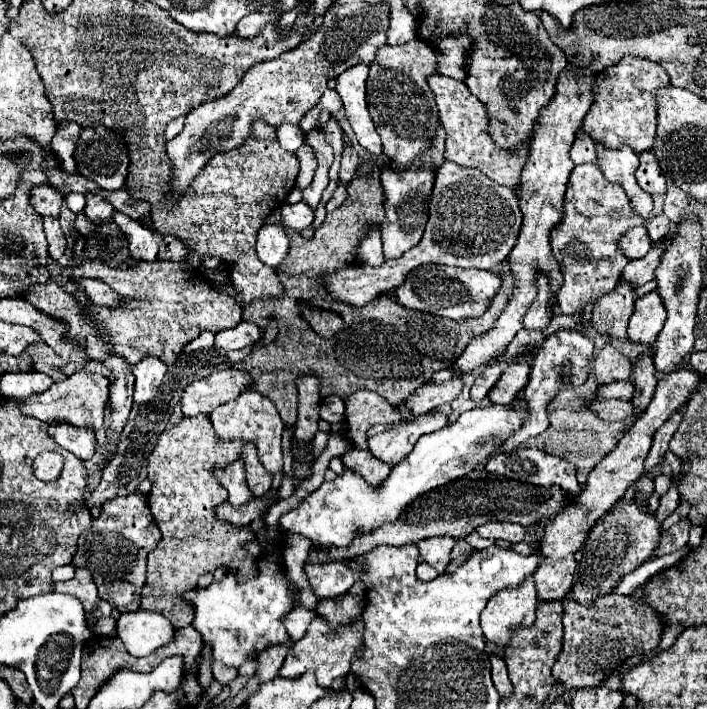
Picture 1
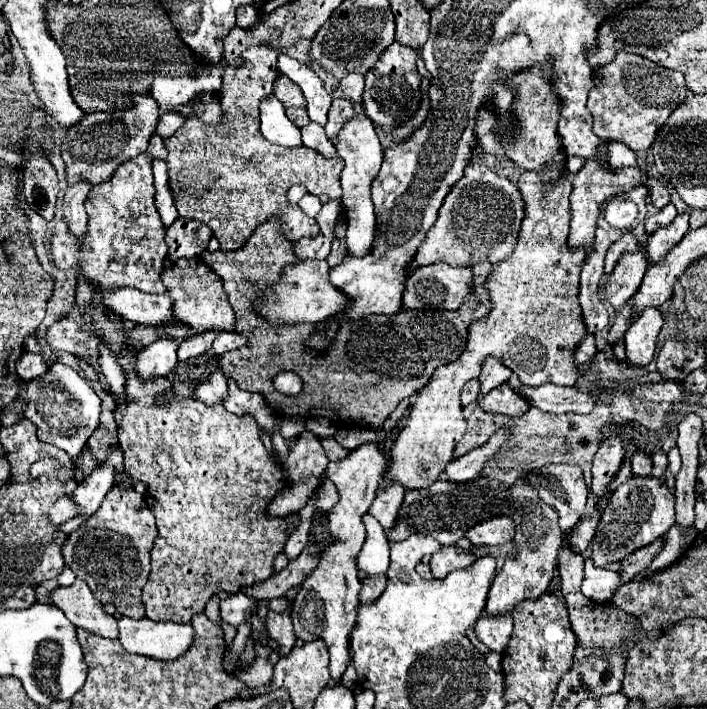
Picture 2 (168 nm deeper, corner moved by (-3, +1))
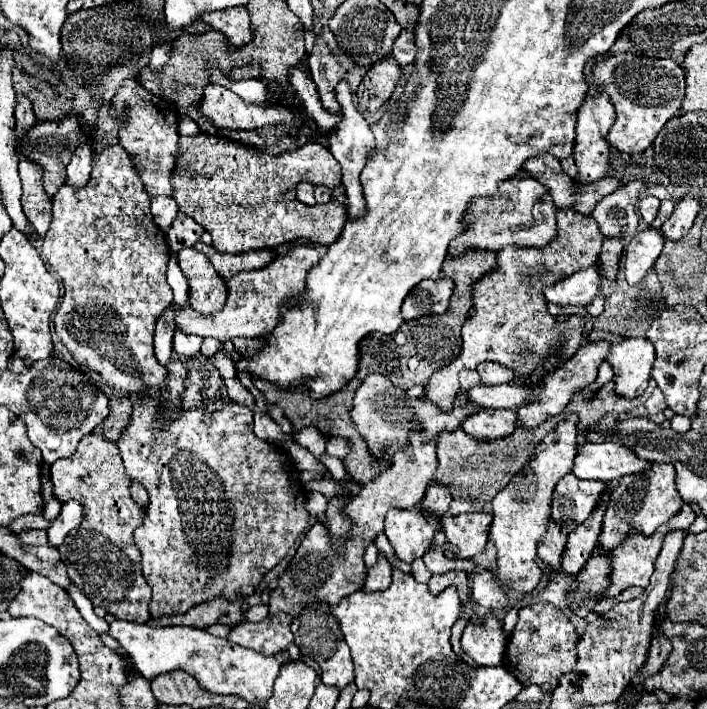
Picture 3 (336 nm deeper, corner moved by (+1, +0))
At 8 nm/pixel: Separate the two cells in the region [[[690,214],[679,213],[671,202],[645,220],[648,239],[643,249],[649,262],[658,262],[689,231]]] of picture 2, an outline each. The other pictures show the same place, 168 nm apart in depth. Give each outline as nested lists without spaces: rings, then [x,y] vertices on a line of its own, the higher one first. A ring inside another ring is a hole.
[[[671,202],[668,203],[666,207],[663,207],[663,209],[659,209],[652,217],[648,217],[648,219],[645,220],[644,225],[646,227],[645,232],[647,236],[654,234],[655,231],[665,227],[665,225],[672,223],[678,215],[679,211],[677,211],[676,207]]]
[[[679,213],[672,223],[648,236],[647,242],[642,247],[648,255],[649,262],[661,261],[665,254],[682,240],[689,231],[689,217],[688,213]]]

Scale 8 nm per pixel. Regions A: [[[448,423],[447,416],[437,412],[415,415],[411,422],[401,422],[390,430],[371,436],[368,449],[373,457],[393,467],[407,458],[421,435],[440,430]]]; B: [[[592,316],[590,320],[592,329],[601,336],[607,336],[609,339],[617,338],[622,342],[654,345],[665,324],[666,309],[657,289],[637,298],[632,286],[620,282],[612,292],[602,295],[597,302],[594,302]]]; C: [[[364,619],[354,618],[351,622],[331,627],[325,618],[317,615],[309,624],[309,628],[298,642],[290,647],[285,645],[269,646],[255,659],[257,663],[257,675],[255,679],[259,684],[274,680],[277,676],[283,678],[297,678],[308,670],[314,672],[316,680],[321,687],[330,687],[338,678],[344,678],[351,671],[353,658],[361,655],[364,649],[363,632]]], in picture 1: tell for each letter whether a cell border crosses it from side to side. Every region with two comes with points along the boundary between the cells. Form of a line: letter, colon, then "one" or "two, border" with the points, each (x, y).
A: one
B: two, border (636, 297), (633, 303), (634, 310), (626, 327), (626, 334), (629, 340)
C: two, border (289, 647), (283, 661), (278, 675)

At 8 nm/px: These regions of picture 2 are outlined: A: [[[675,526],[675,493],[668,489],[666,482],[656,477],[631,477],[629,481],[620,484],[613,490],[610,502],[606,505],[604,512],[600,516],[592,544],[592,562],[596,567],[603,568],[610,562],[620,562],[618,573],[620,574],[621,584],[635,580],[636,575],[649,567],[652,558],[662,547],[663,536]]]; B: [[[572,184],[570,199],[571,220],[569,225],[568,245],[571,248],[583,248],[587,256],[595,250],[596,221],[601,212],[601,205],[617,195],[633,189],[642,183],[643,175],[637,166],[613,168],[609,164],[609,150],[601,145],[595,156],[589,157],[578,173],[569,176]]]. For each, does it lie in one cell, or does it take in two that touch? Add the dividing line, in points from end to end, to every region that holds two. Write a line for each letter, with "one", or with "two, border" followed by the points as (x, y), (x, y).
A: two, border (662, 538), (658, 537), (652, 542), (637, 548), (620, 562)
B: one

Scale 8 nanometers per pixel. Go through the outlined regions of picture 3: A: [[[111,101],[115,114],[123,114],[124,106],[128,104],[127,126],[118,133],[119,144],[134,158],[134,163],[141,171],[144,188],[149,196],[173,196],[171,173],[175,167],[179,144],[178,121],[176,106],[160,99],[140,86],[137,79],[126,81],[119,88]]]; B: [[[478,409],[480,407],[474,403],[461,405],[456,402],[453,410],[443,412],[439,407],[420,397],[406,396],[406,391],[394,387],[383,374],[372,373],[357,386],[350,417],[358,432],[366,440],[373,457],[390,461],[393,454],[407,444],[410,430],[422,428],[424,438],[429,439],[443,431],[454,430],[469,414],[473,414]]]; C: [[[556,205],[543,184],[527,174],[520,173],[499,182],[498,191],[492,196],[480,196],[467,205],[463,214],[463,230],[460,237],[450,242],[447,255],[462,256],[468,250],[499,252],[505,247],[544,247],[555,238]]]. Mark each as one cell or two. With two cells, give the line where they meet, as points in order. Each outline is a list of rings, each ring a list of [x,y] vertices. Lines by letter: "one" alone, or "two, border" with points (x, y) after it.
A: one
B: one
C: one

